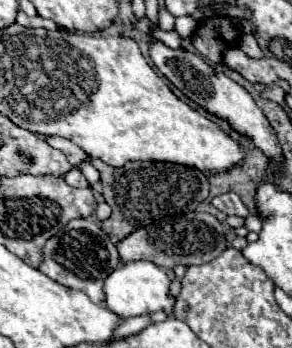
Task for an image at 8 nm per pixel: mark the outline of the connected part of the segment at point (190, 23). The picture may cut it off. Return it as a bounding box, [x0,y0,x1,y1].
[174,17,198,39]

